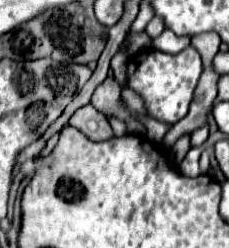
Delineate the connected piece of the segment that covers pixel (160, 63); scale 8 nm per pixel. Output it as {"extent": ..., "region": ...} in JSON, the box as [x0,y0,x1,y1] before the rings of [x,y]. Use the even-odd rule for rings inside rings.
{"extent":[127,46,203,124],"region":[[[187,46],[179,54],[167,54],[167,52],[149,48],[149,50],[143,50],[135,56],[131,56],[131,60],[127,62],[127,86],[137,96],[141,96],[149,116],[153,116],[161,122],[175,124],[189,110],[193,90],[197,86],[201,70],[203,70],[201,56],[193,46]]]}

